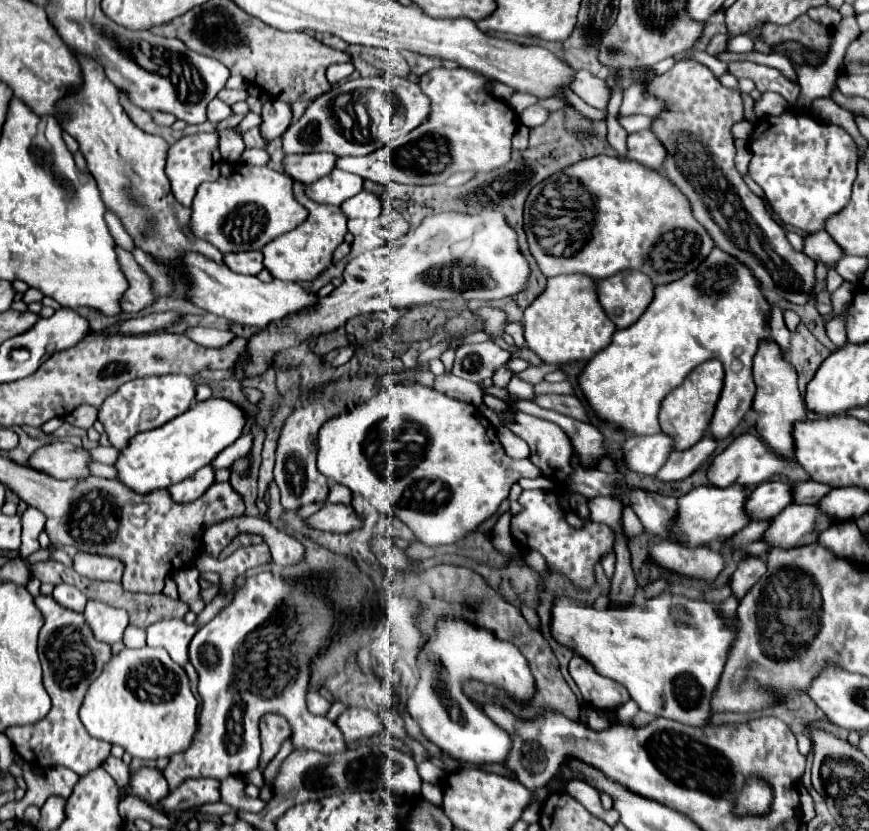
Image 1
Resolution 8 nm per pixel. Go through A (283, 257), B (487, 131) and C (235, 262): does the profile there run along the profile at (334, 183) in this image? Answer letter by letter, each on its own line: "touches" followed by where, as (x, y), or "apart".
A: touches (316, 201)
B: touches (351, 172)
C: apart

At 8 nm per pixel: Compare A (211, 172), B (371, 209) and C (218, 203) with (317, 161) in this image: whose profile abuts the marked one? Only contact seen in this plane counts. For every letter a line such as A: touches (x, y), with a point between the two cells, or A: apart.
A: apart
B: apart
C: touches (287, 176)

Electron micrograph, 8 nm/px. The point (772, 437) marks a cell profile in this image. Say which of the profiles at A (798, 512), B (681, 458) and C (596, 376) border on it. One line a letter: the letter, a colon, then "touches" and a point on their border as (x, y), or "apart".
A: apart
B: apart
C: touches (752, 369)

